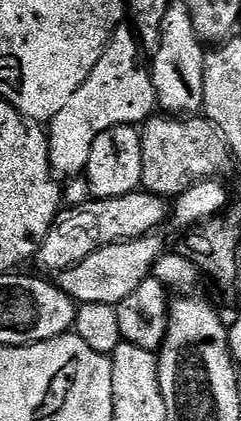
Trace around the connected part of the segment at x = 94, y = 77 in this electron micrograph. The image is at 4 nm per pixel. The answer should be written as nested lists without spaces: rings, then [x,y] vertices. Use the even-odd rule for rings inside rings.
[[[114,27],[101,57],[89,76],[67,98],[67,104],[47,124],[49,164],[58,177],[77,176],[86,171],[91,158],[91,146],[99,134],[120,124],[140,125],[154,115],[158,107],[153,77],[141,69],[137,61],[137,40],[125,28]]]

